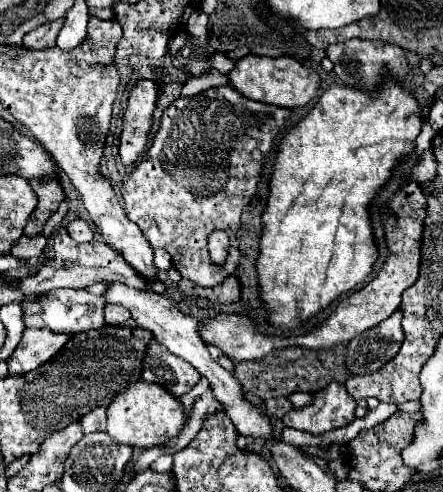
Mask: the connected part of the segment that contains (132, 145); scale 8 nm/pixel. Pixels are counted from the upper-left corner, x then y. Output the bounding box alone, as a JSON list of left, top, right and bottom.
[120,79,156,167]

